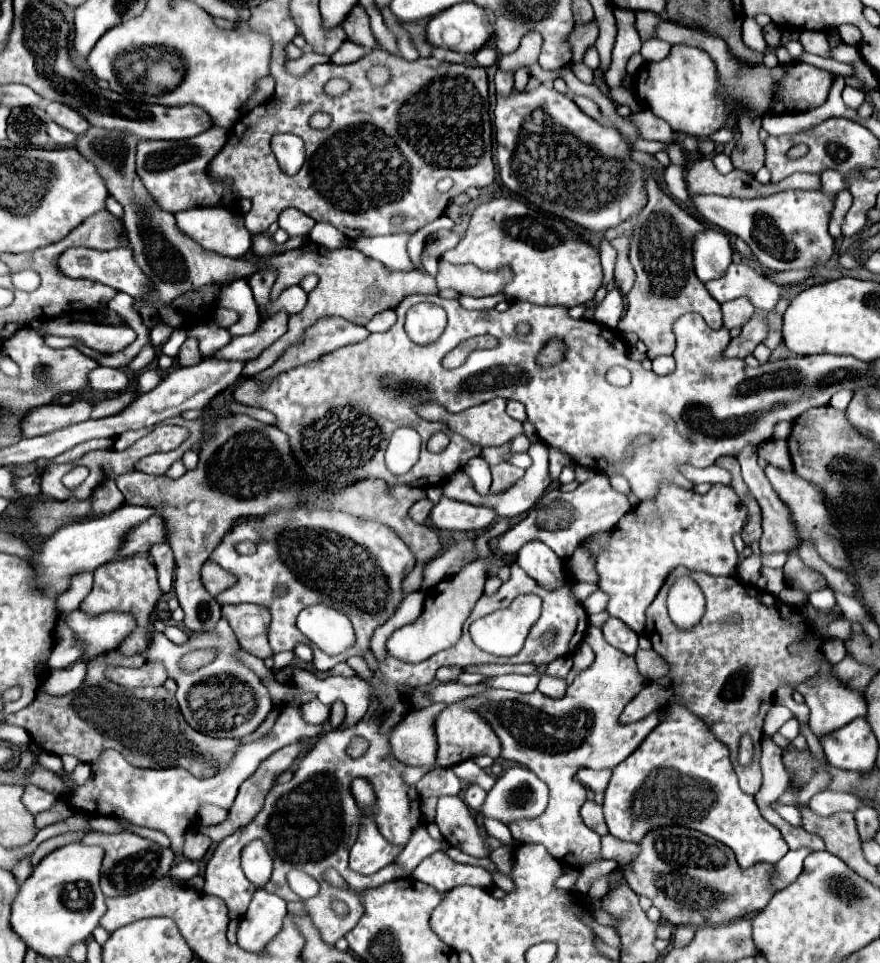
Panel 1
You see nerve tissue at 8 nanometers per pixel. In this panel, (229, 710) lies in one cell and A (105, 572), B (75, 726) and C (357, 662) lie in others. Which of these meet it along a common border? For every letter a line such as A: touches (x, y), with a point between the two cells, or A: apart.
A: touches (148, 641)
B: touches (195, 728)
C: apart

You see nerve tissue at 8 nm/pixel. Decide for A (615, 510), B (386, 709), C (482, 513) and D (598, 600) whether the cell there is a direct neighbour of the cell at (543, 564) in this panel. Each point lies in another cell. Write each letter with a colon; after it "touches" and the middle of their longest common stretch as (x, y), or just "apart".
A: touches (545, 544)
B: touches (535, 579)
C: apart
D: apart

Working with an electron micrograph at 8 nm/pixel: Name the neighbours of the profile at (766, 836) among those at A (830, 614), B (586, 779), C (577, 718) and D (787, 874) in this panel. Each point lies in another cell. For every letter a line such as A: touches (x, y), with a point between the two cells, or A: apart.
A: touches (735, 769)
B: touches (609, 781)
C: touches (636, 748)
D: touches (781, 857)

